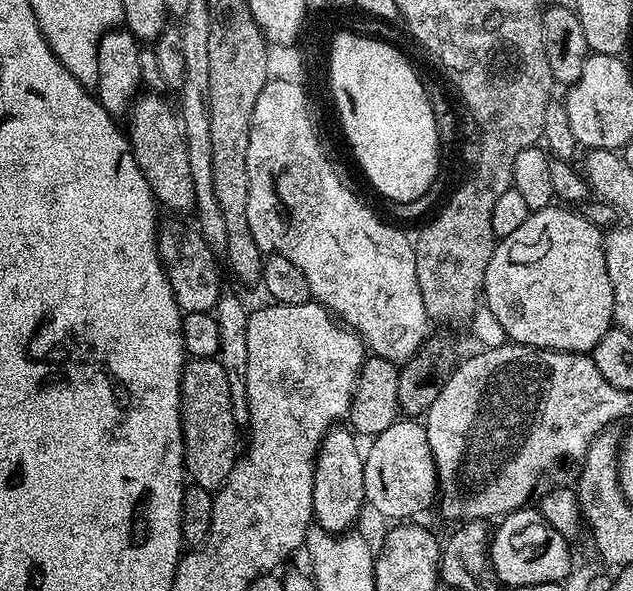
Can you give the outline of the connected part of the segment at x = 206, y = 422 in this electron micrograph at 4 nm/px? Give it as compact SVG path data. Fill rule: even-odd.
M217 357L190 358L182 368L182 439L186 445L186 472L193 485L211 492L216 492L222 487L240 457L238 434L240 434L240 427L232 418L227 373L221 368Z

